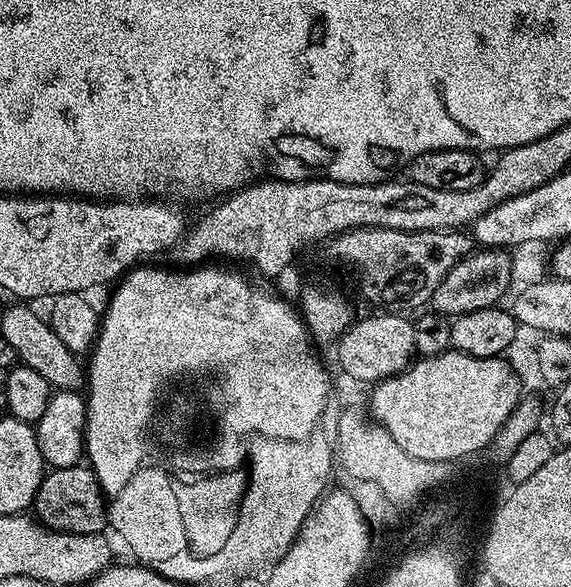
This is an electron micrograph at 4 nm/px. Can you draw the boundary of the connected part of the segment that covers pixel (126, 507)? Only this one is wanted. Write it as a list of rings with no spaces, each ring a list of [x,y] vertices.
[[[145,463],[122,486],[108,504],[108,523],[128,543],[135,559],[144,564],[148,560],[162,560],[176,554],[182,548],[180,524],[182,516],[176,501],[175,488],[169,475],[155,473],[159,463]]]

